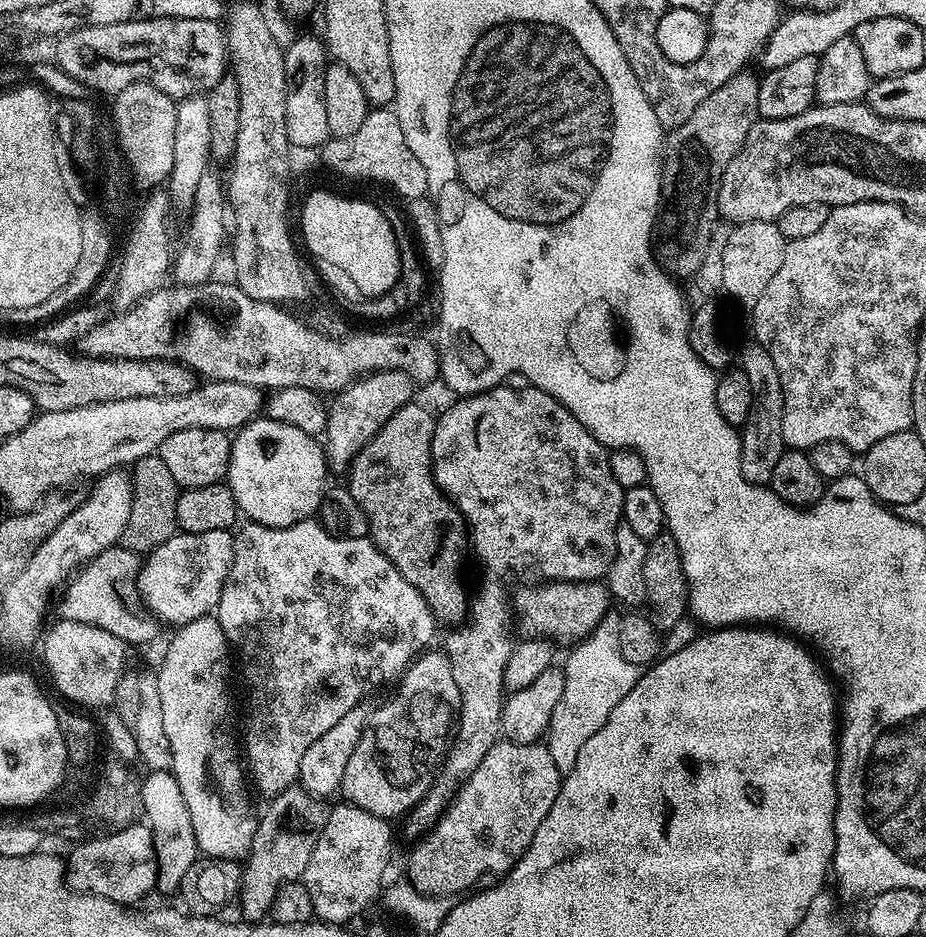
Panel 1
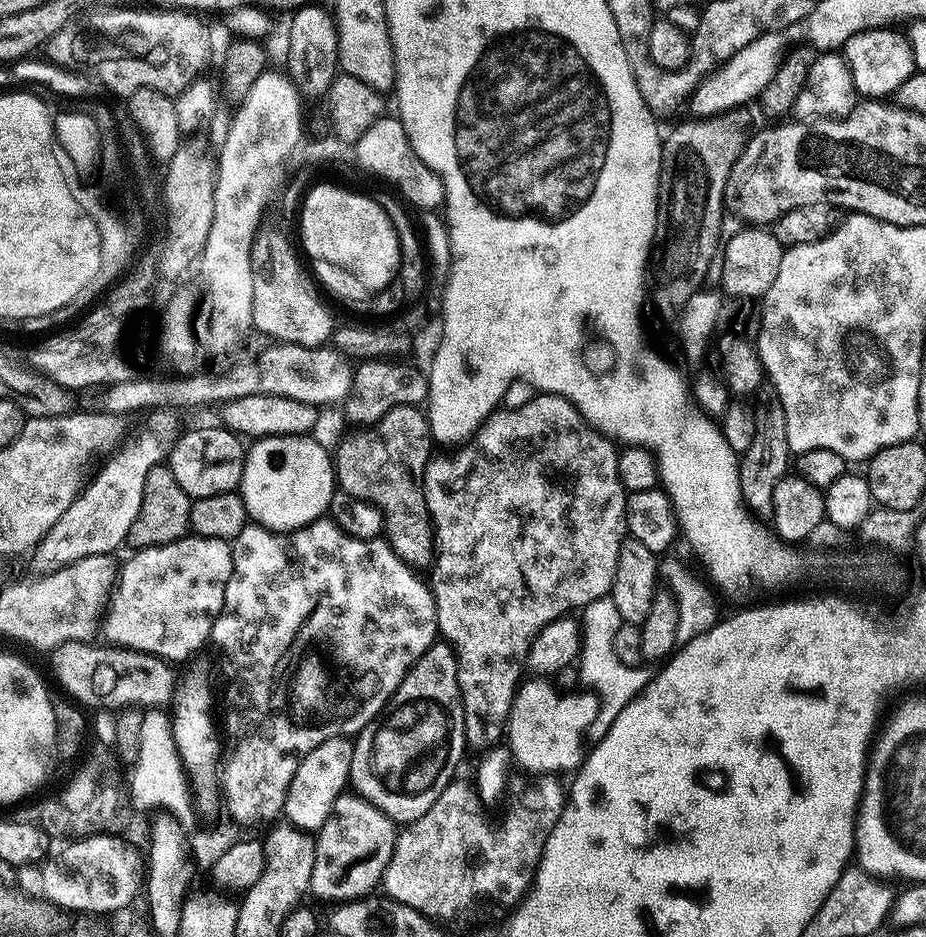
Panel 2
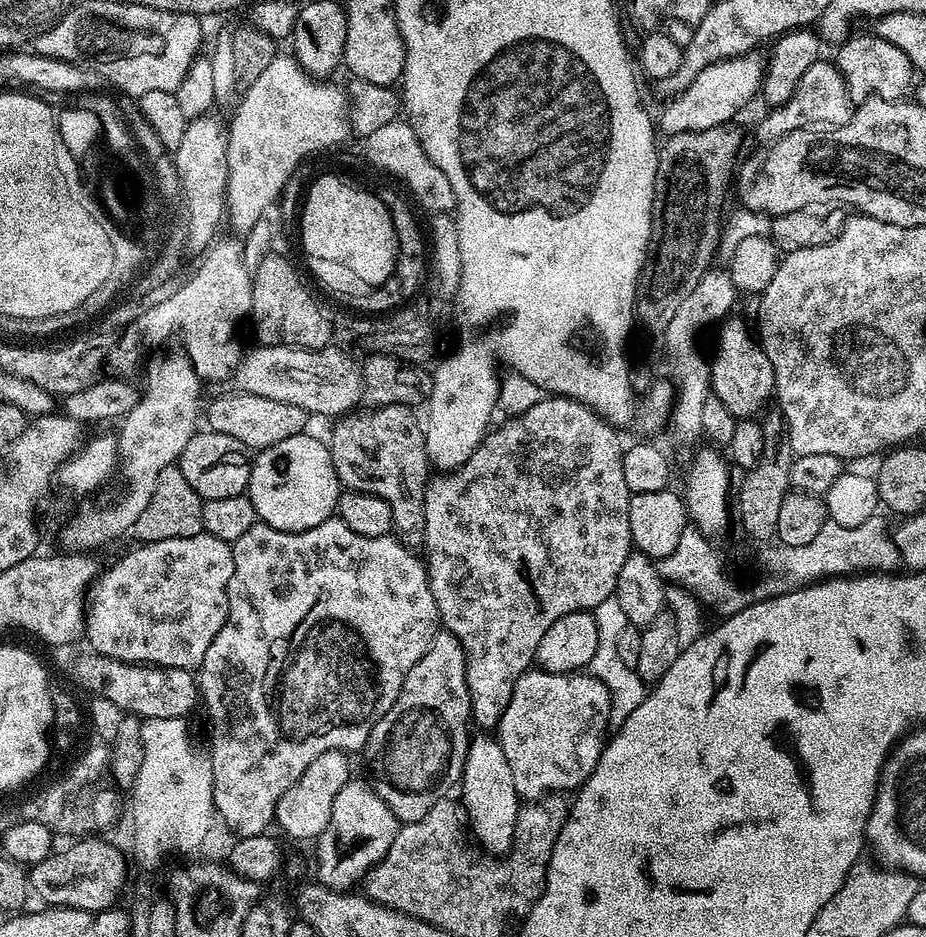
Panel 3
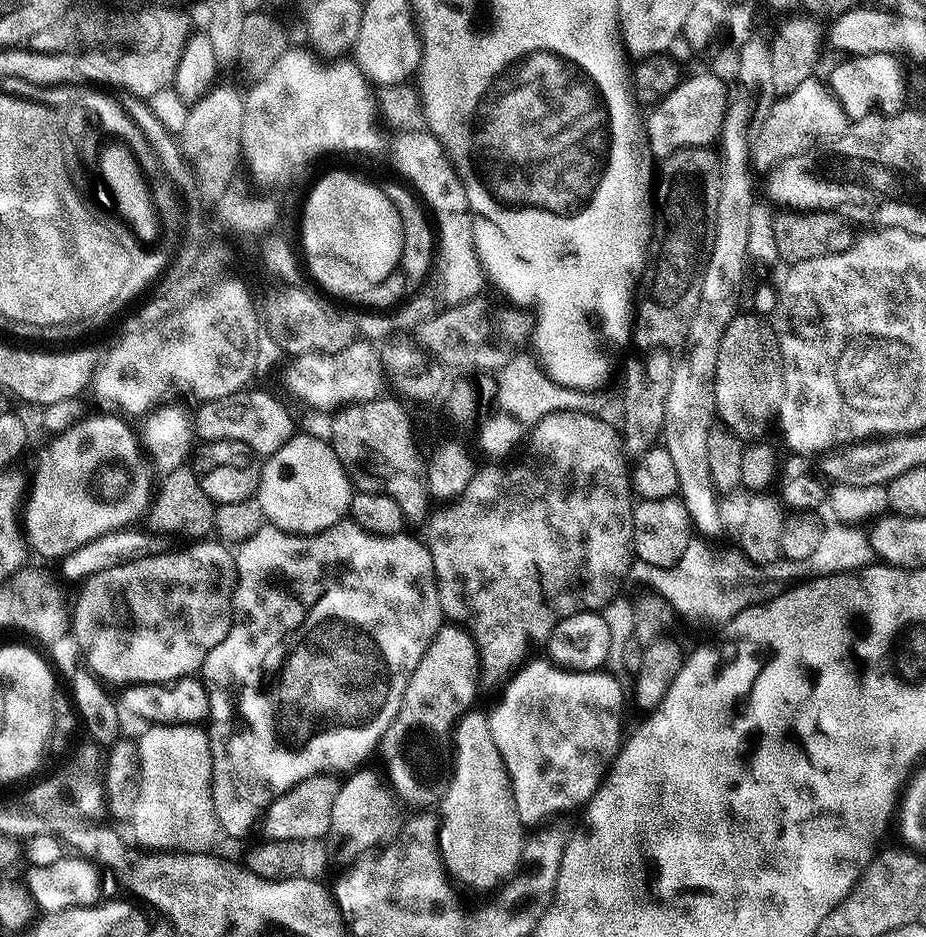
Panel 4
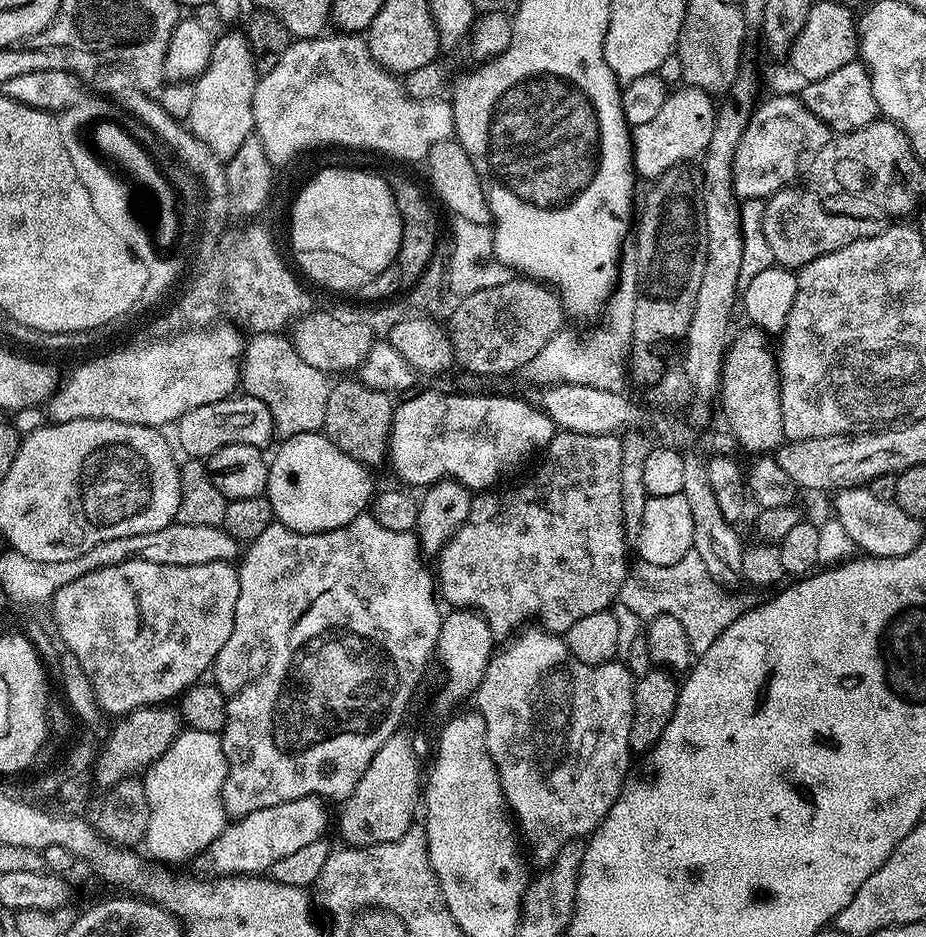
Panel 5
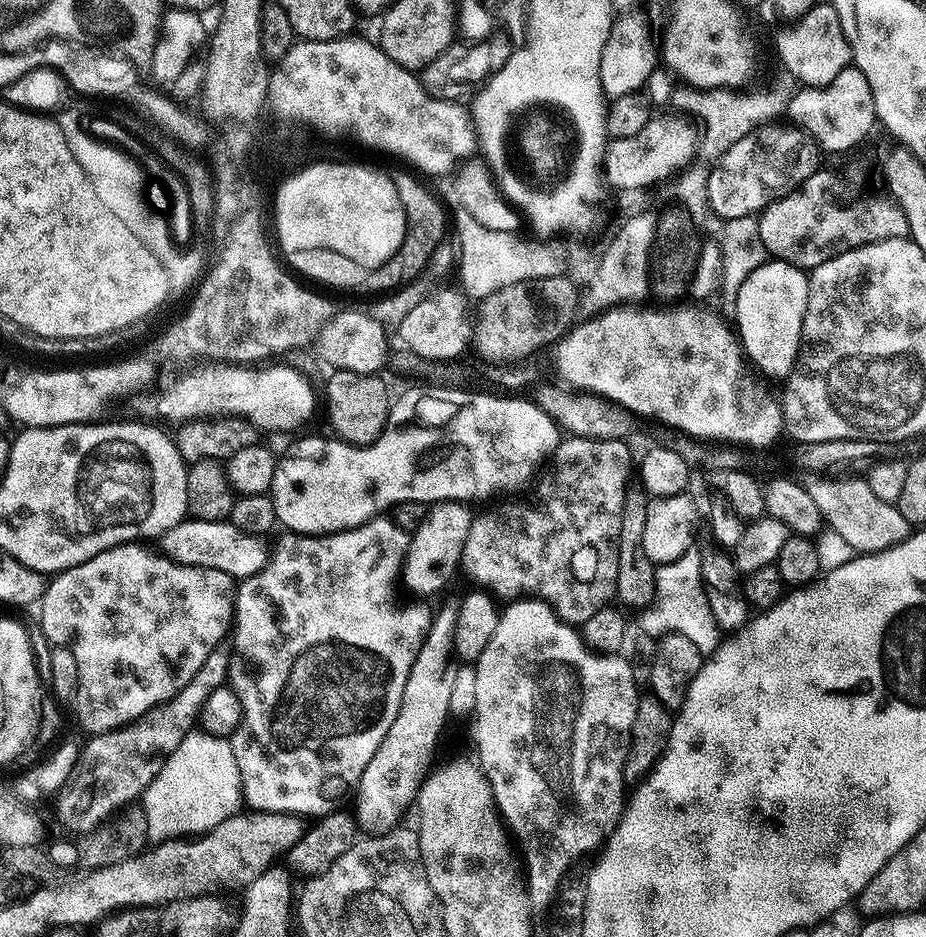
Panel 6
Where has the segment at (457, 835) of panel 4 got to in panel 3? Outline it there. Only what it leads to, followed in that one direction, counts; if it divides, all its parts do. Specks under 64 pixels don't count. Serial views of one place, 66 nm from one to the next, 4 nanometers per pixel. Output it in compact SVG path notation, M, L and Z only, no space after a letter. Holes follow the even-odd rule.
M476 734L471 737L468 745L468 757L464 763L464 775L459 781L460 792L464 795L464 808L466 820L472 823L476 836L486 843L492 844L496 836L516 825L516 814L522 804L516 795L514 778L510 766L506 762L506 754L502 750L499 739L488 734ZM480 735L480 736L476 736ZM468 811L468 816L467 812Z

